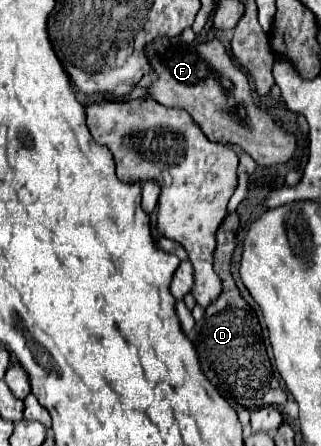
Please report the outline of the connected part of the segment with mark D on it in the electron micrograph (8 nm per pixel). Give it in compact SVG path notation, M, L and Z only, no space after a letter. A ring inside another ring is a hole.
M231 213L227 221L217 231L217 247L213 257L213 269L221 277L221 295L205 309L201 321L195 323L197 347L201 371L209 377L213 387L231 403L243 405L247 409L259 409L267 405L283 405L287 401L285 391L279 389L277 379L271 373L271 363L261 339L261 325L253 309L239 295L239 289L231 277L231 255L235 249L235 229L239 225L239 215Z

